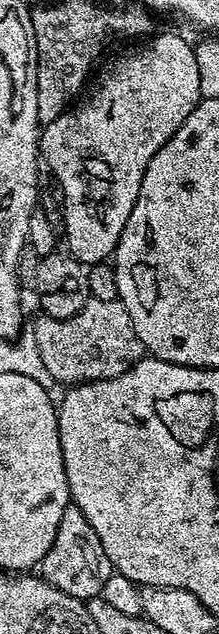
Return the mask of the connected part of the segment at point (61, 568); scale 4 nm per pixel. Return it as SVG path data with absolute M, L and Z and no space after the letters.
M73 504L65 508L65 516L61 516L55 543L51 545L49 552L45 552L37 570L43 581L53 588L80 600L100 597L103 582L109 580L113 573L111 561L109 556L105 556L105 548L101 548L97 532L93 532L89 520L85 520L85 516Z

